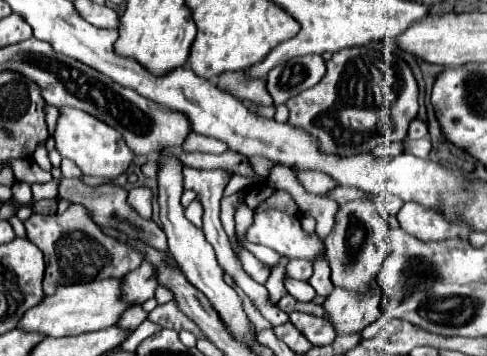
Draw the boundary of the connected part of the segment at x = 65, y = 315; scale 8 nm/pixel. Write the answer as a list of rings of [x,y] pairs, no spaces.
[[[107,277],[97,279],[85,285],[63,285],[57,289],[55,295],[45,297],[37,309],[29,309],[25,317],[21,319],[21,325],[25,331],[39,331],[47,337],[65,337],[65,335],[81,335],[87,331],[101,331],[107,327],[113,327],[121,315],[131,305],[121,297],[121,277]]]

